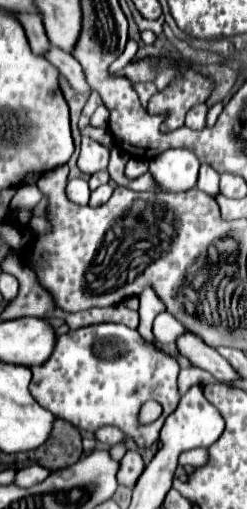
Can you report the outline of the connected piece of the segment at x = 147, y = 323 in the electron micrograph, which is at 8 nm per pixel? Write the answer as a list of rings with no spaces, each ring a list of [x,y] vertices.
[[[146,289],[142,295],[140,295],[140,309],[138,309],[138,315],[140,315],[140,325],[138,325],[138,333],[146,339],[146,341],[154,341],[154,335],[152,335],[152,321],[158,313],[162,313],[166,307],[158,301],[156,293],[152,289]]]

